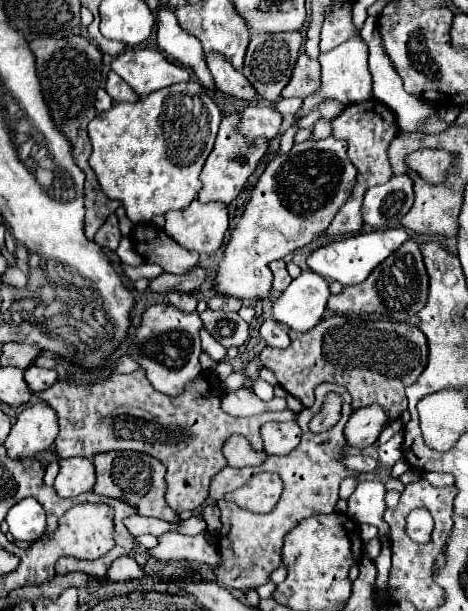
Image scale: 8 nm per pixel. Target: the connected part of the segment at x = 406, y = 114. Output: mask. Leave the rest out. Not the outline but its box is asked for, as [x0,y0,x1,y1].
[362,16,438,132]

